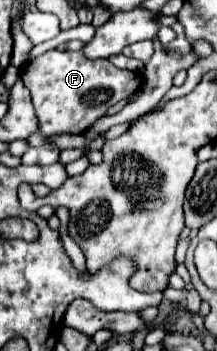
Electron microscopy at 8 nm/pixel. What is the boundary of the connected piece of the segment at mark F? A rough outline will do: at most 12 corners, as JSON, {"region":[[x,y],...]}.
{"region":[[48,50],[22,82],[38,132],[86,132],[142,86],[136,72]]}

